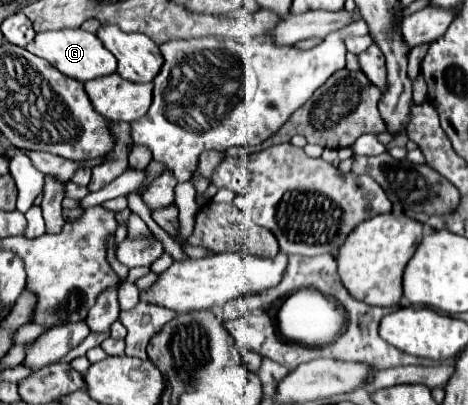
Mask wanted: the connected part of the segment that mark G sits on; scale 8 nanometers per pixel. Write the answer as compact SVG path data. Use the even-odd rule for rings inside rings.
M61 29L61 31L37 33L35 39L31 41L31 45L27 47L27 51L31 51L37 57L47 59L63 75L73 77L73 79L83 81L83 83L89 81L89 79L97 79L101 75L111 75L117 67L115 57L103 47L99 37L89 33L89 31L83 31L83 29Z

